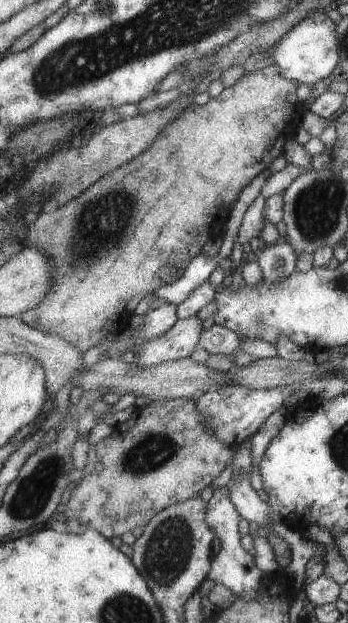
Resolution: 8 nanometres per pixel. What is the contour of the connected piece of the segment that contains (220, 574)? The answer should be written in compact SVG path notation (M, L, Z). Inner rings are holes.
M225 486L220 490L215 490L212 498L208 503L208 512L206 512L206 520L212 526L214 534L220 541L220 551L213 558L213 565L209 574L209 579L218 584L223 584L230 589L236 596L240 596L246 602L254 602L259 597L261 585L266 577L266 573L258 568L257 562L254 562L254 554L252 550L244 549L242 536L238 530L238 524L243 516L238 512L238 508L233 500L230 500L230 492Z

